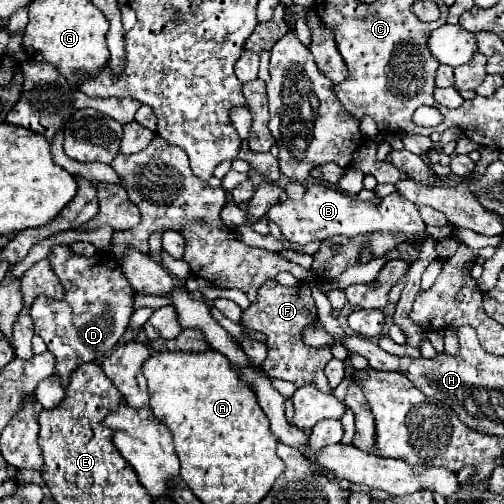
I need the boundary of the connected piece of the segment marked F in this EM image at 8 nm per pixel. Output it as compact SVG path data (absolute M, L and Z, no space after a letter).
M271 280L259 290L259 300L241 314L241 326L267 336L269 352L267 352L267 368L263 370L269 378L289 380L297 388L307 382L313 382L315 386L319 386L319 390L331 392L329 380L323 372L327 362L331 360L331 348L309 348L303 344L303 340L299 340L299 330L311 324L315 318L317 318L317 308L311 298L309 284L299 282L293 288L285 288L275 280Z

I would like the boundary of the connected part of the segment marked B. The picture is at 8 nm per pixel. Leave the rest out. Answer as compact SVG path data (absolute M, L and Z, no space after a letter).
M321 184L307 186L307 192L301 200L285 200L269 208L267 216L281 228L283 236L295 244L309 244L315 240L325 240L335 234L343 236L359 236L367 232L389 232L389 234L403 234L405 242L419 242L421 234L425 232L425 224L421 220L419 208L403 198L401 194L389 194L379 204L355 200L335 188L327 188Z

